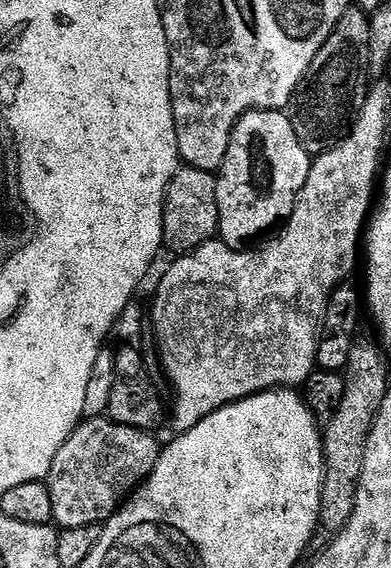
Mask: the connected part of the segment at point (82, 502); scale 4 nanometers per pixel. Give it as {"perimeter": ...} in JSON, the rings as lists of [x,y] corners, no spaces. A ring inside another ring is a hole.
{"perimeter":[[[108,418],[82,419],[67,442],[63,442],[59,454],[55,454],[55,462],[51,462],[47,483],[51,494],[53,524],[64,530],[75,526],[104,525],[105,521],[110,520],[130,493],[145,483],[155,462],[161,457],[162,445],[157,444],[155,437],[153,432],[140,432],[138,428],[117,424]]]}

